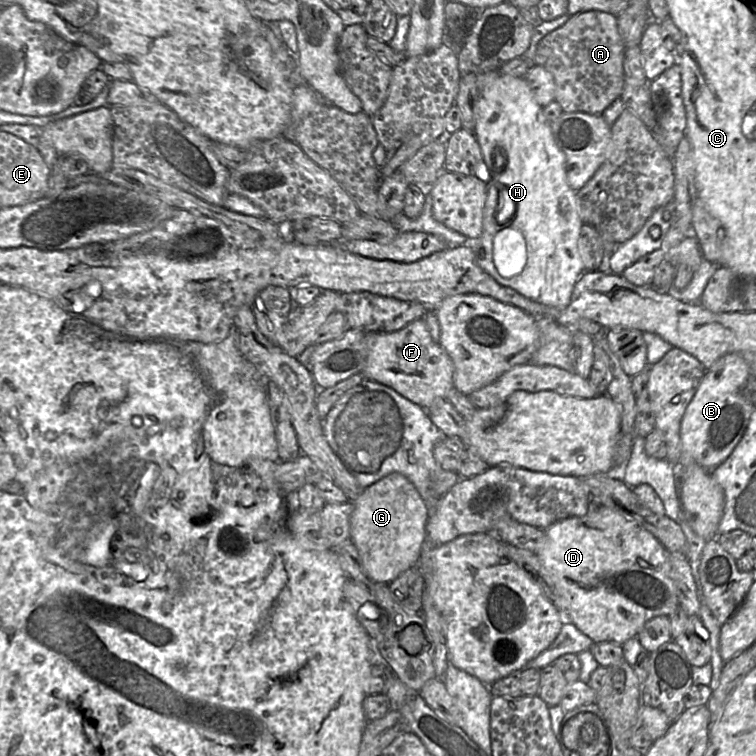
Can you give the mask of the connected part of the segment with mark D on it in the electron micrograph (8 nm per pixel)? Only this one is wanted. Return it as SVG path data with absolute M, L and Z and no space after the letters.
M601 506L593 513L583 517L569 517L555 522L545 530L541 547L535 553L542 565L542 577L553 594L553 603L561 612L566 621L573 623L582 633L587 635L594 643L605 641L623 645L633 637L637 637L643 626L650 619L657 616L671 616L679 606L674 583L669 577L669 552L658 539L643 528L634 519L627 518L618 510Z

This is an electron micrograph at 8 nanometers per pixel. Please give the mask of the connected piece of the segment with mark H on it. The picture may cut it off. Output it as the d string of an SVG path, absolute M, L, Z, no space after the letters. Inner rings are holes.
M499 73L496 78L494 78L480 91L479 96L475 101L473 112L475 117L473 134L479 143L486 167L494 171L490 182L487 184L487 197L483 211L482 233L479 238L471 241L470 244L475 253L475 261L479 267L491 275L501 285L510 287L521 295L534 301L558 309L564 309L570 303L575 283L585 272L585 268L578 251L578 238L580 236L581 227L584 223L578 214L576 192L567 182L565 154L556 143L551 131L550 123L543 115L543 107L535 101L525 77L515 77ZM496 150L500 150L503 153L503 167L500 168L493 166L492 154L496 152Z

